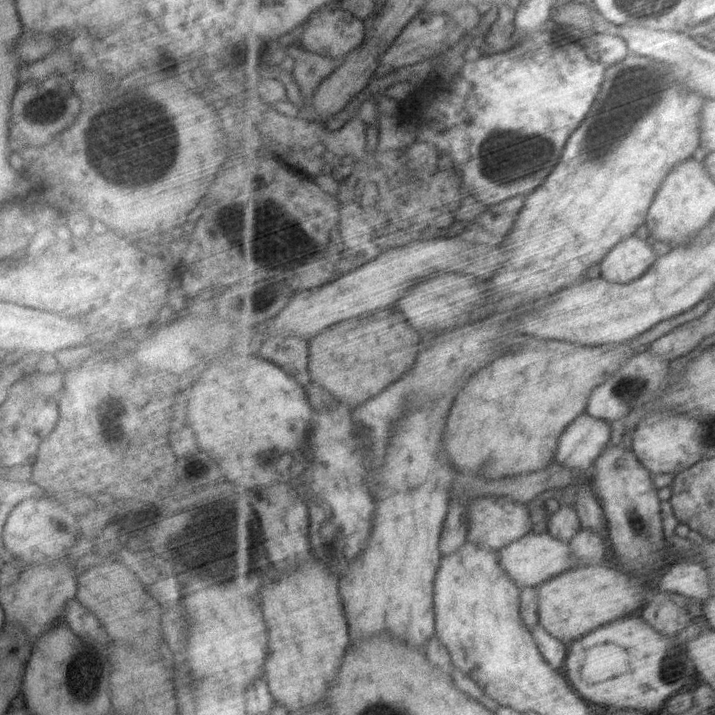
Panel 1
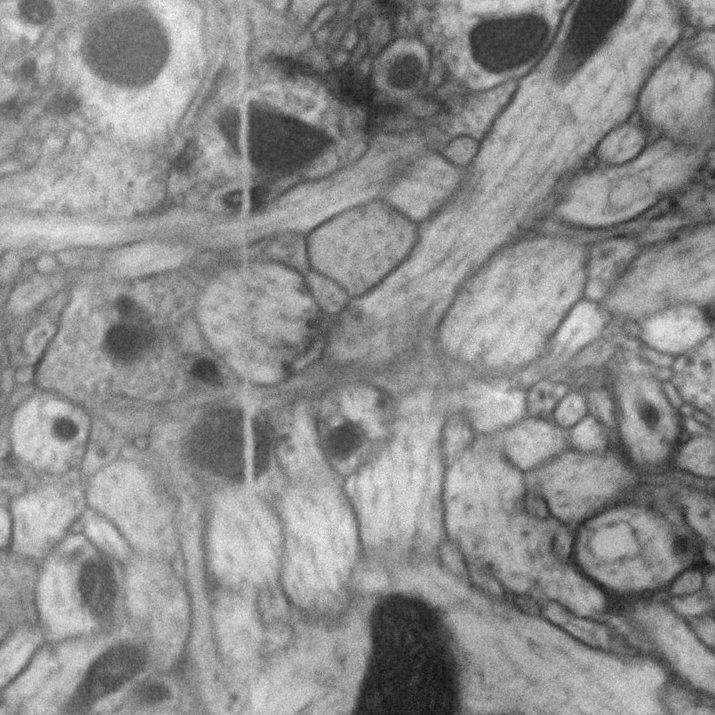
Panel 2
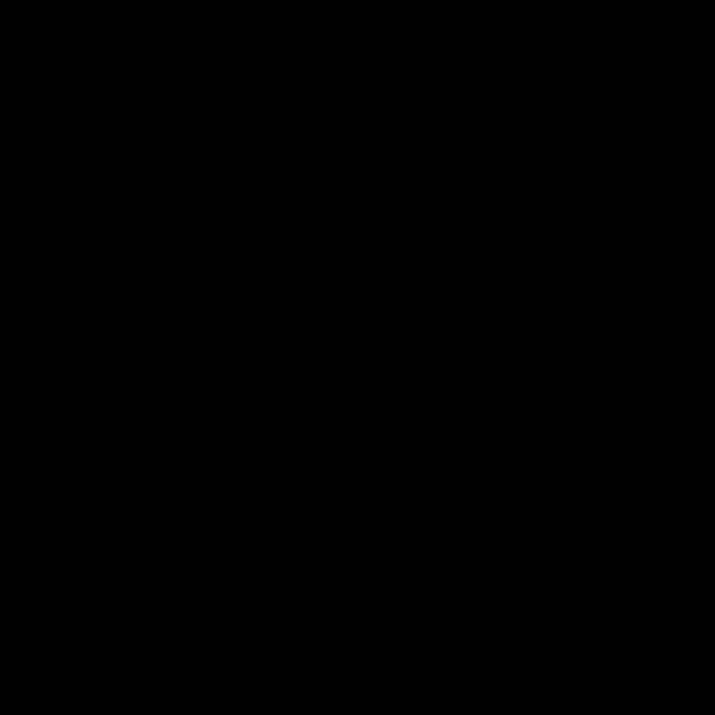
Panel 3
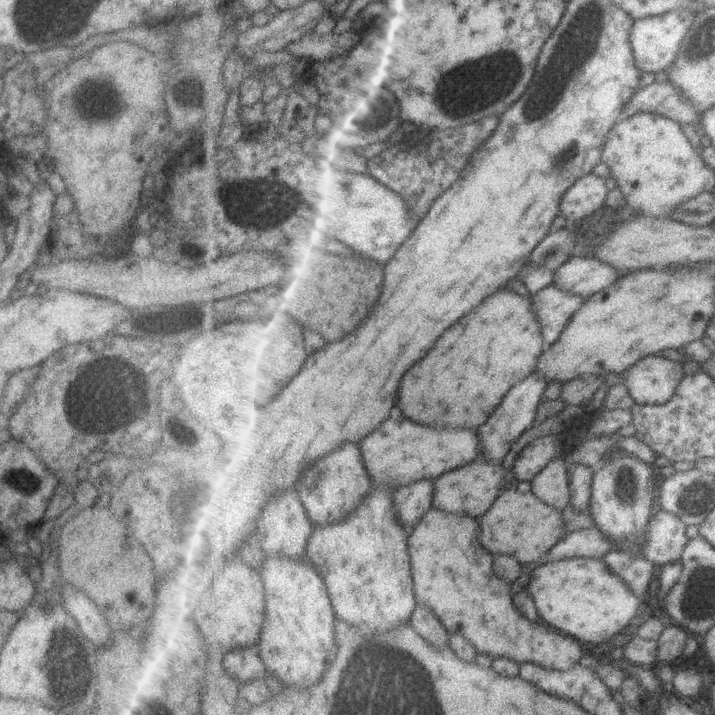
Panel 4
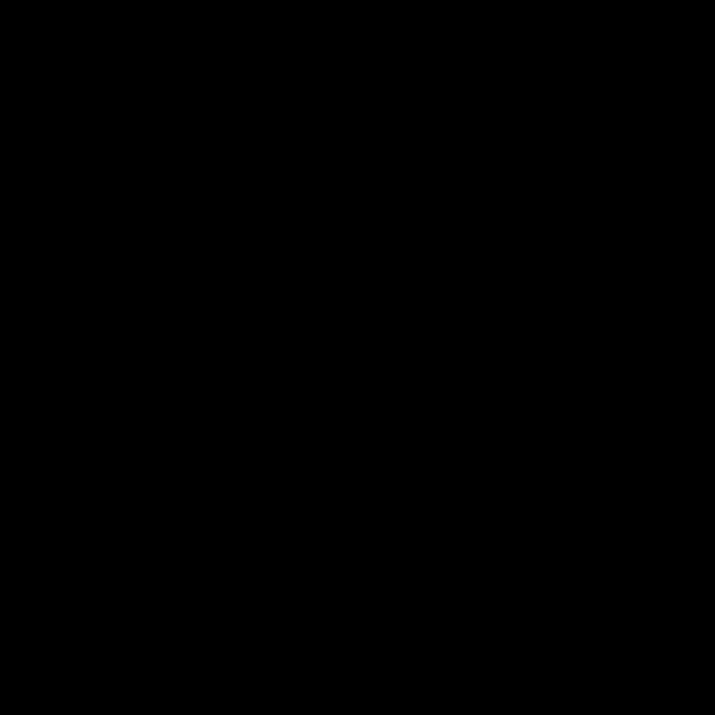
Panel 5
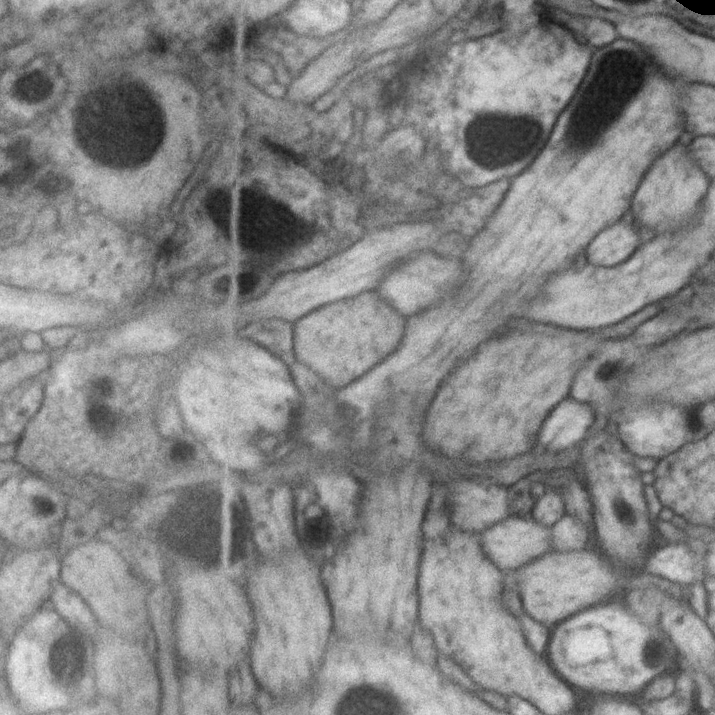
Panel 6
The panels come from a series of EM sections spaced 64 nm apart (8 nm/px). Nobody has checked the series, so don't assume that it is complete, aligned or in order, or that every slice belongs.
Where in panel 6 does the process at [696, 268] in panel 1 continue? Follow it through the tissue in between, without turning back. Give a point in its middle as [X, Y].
[586, 299]

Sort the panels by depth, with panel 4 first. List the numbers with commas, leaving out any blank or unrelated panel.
4, 2, 6, 1

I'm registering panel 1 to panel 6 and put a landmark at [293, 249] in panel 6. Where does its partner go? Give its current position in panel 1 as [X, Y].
[307, 268]

